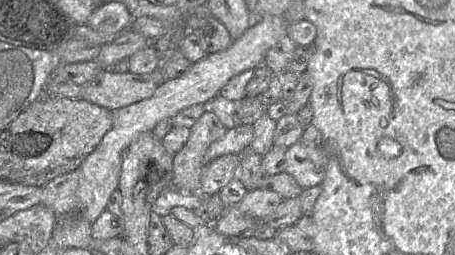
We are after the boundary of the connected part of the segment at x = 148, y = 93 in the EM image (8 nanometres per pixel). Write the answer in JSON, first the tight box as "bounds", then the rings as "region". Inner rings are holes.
{"bounds":[82,68,165,111],"region":[[[160,68],[149,74],[115,73],[105,70],[95,80],[83,85],[82,99],[114,111],[151,98],[165,81]]]}

